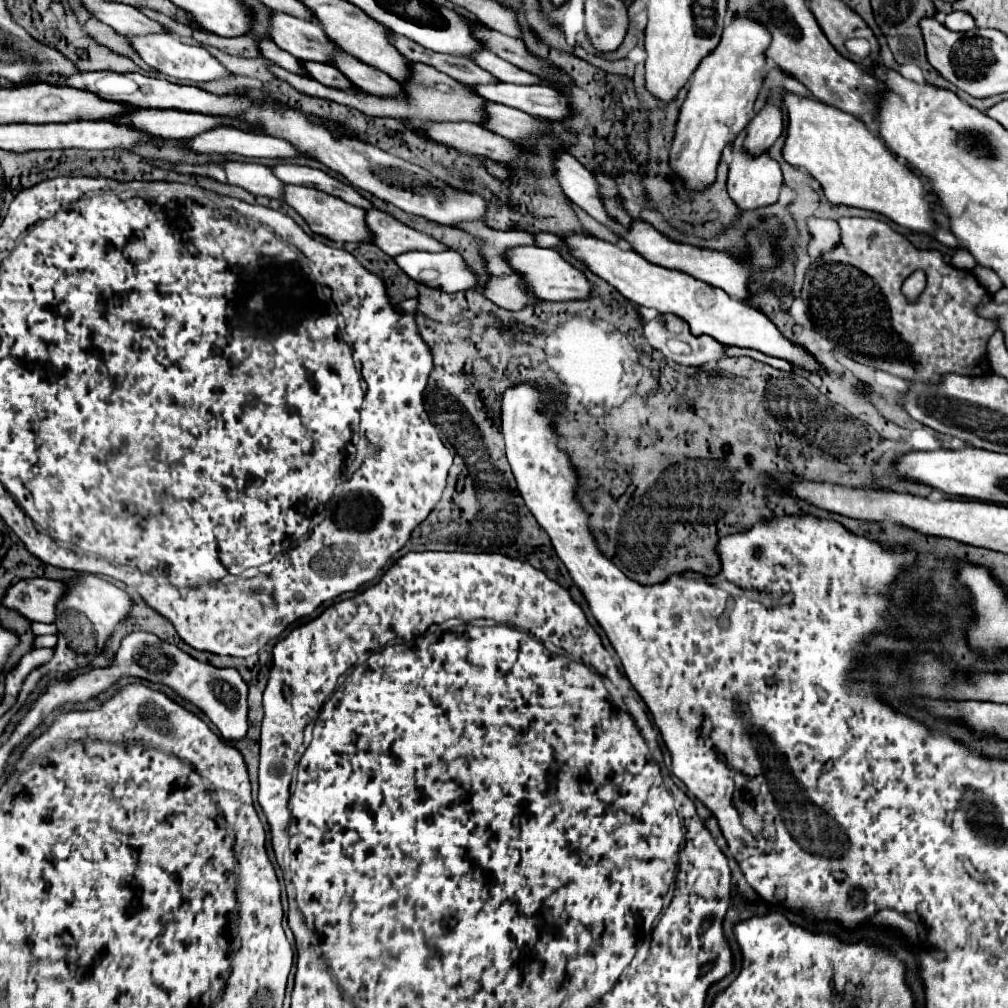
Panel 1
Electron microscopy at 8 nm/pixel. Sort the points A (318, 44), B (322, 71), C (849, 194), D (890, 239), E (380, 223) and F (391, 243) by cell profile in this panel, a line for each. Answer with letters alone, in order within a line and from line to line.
A
B
C
D
E F

